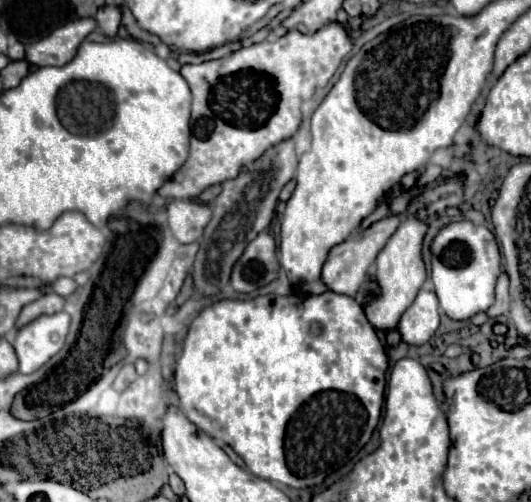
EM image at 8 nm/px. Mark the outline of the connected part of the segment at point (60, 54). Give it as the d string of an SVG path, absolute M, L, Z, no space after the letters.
M76 19L76 23L66 23L64 27L52 31L52 35L46 35L44 39L32 43L26 49L24 59L36 67L64 65L72 61L72 55L76 55L76 47L94 29L96 23L92 23L92 19Z

